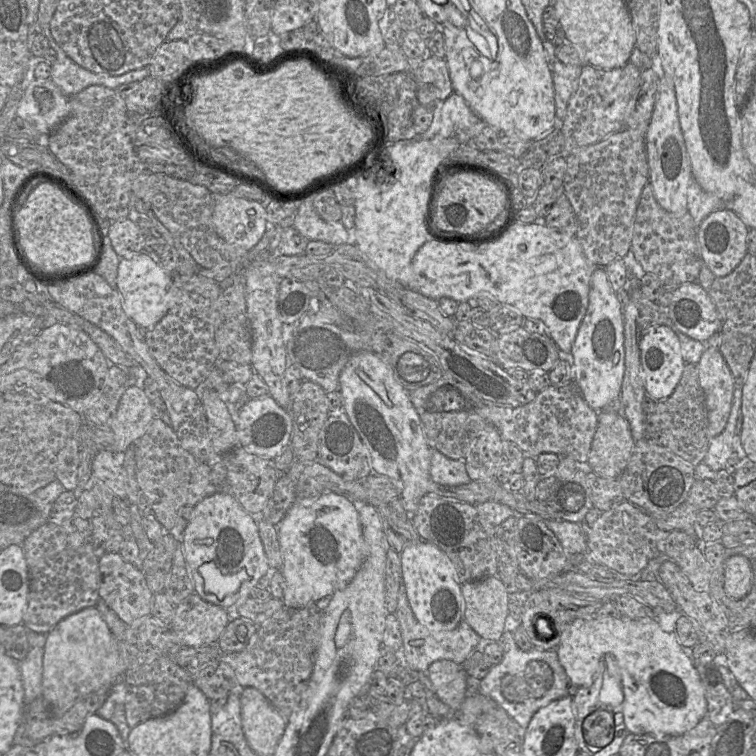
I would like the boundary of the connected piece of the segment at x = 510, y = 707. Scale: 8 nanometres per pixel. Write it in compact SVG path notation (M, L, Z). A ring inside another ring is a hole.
M508 630L503 632L500 642L504 650L503 658L480 680L478 692L493 699L526 729L540 708L568 694L569 679L559 662L556 649L543 650L533 647L523 651L516 644L513 632Z

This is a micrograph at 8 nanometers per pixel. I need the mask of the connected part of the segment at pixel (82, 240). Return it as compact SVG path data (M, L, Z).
M50 183L30 192L16 213L20 247L27 261L47 275L62 274L91 263L96 254L92 224L85 211Z

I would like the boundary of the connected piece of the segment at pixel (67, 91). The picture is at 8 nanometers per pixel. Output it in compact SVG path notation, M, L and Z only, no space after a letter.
M49 27L44 29L43 34L56 53L56 59L51 65L50 79L67 97L73 97L89 86L100 85L116 90L121 85L138 82L150 76L147 67L127 72L121 76L93 73L79 66L67 56L56 43Z

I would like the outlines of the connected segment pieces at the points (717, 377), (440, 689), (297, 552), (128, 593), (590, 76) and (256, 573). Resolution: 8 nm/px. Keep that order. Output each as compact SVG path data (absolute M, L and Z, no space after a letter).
M707 347L698 363L700 386L705 396L710 438L719 435L730 416L735 382L717 348Z
M451 660L434 661L426 672L438 699L457 711L467 696L467 674L462 665Z
M335 492L323 493L314 498L296 500L277 526L283 557L281 573L284 577L285 607L301 609L309 602L332 596L344 589L364 562L366 545L362 535L358 506L346 496Z
M106 552L99 558L100 587L99 595L110 609L125 623L131 625L134 621L151 615L152 598L154 593L149 589L144 574L135 564L125 561L120 553Z
M628 62L615 69L601 69L588 64L582 66L578 87L569 99L561 132L564 146L561 156L580 147L597 143L607 136L625 128L624 117L642 70Z
M214 493L196 504L181 535L181 542L194 584L194 593L207 602L226 609L231 616L238 616L235 614L236 606L250 597L251 590L257 586L262 576L272 572L255 517L248 513L231 493Z

